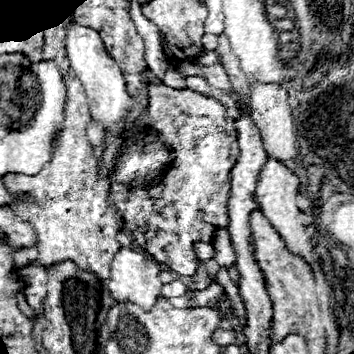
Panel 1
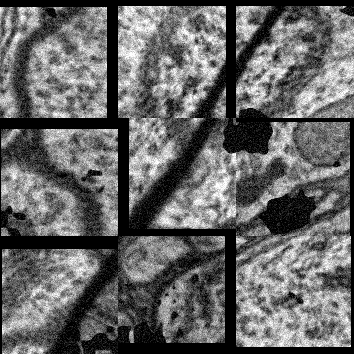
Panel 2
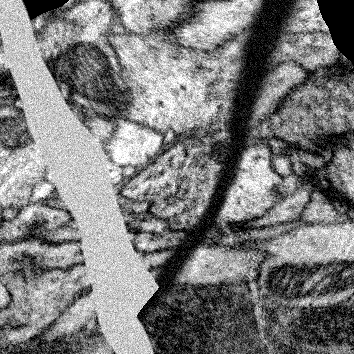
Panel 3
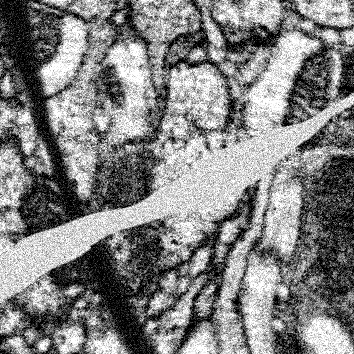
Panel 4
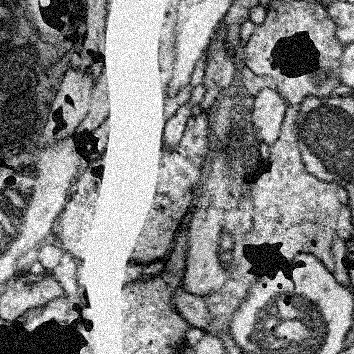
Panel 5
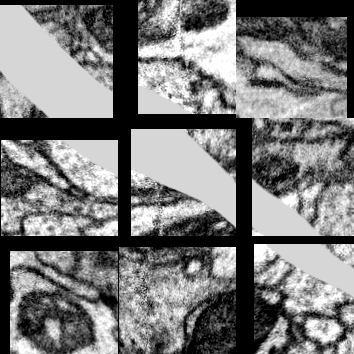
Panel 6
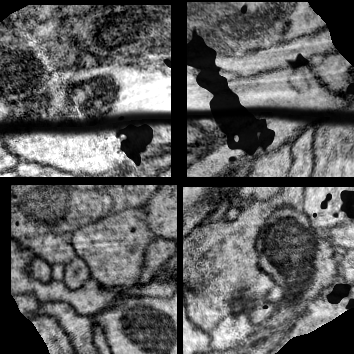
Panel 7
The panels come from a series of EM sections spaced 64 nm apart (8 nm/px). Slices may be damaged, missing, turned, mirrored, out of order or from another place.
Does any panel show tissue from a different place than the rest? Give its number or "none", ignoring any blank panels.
2

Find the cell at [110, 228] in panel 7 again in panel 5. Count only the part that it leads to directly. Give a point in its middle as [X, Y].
[192, 306]

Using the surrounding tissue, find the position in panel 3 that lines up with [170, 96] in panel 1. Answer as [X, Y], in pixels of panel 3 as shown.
[259, 160]

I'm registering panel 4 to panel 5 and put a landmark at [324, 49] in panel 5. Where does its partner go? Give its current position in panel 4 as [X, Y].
[110, 339]

